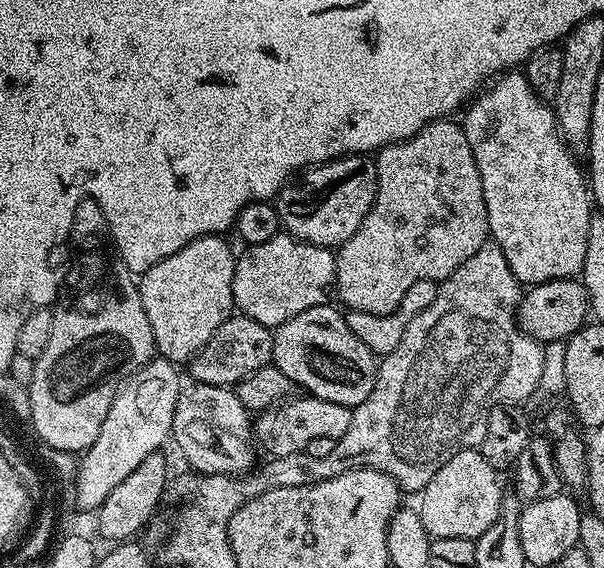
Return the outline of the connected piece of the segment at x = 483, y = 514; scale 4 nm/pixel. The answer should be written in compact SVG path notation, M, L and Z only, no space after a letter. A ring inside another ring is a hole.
M479 448L464 449L447 461L419 494L418 512L429 538L483 537L499 518L502 496L498 471L481 455Z

